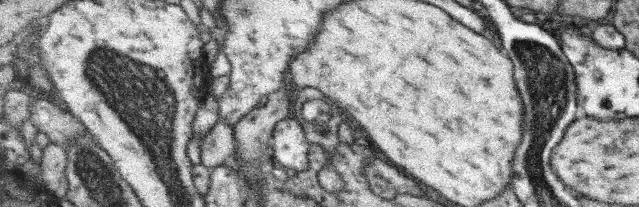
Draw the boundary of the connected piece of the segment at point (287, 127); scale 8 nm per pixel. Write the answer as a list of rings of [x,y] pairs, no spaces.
[[[297,117],[281,120],[274,131],[274,164],[302,172],[309,168],[312,143],[307,141]]]

